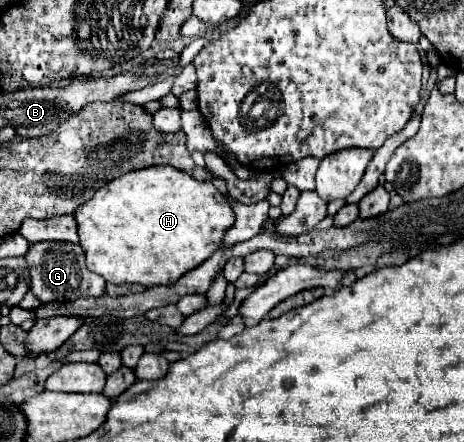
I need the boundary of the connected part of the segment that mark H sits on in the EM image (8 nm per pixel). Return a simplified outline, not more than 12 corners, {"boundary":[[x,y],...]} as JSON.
{"boundary":[[157,165],[79,205],[87,269],[175,285],[235,213]]}

